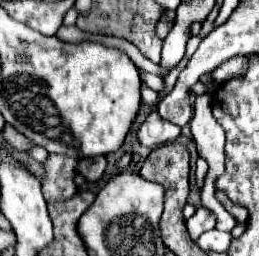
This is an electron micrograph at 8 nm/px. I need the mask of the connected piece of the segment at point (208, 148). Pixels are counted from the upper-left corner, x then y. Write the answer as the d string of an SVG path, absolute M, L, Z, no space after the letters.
M197 95L195 105L193 105L193 119L191 119L191 133L197 143L197 153L205 157L209 163L209 173L203 183L203 197L201 203L203 207L209 207L213 213L217 213L217 229L221 231L231 231L237 221L235 217L219 203L215 197L215 179L219 177L219 171L223 171L223 145L225 145L225 133L221 125L213 119L211 115L211 95Z

